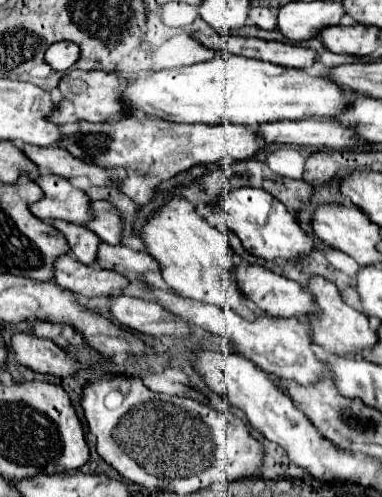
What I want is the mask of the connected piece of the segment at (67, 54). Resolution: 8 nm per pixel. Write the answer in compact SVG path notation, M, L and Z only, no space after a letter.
M60 41L48 47L46 63L54 71L68 71L80 59L80 47L72 41Z

